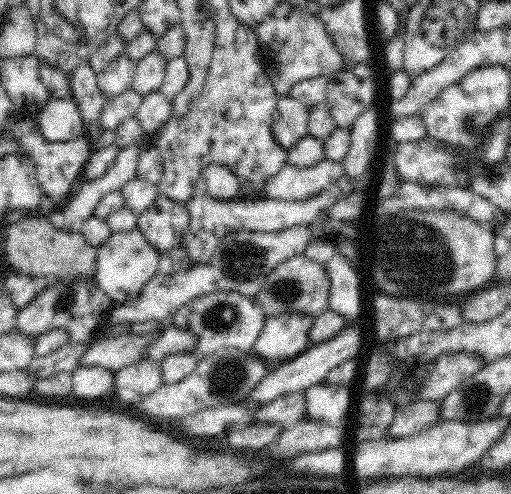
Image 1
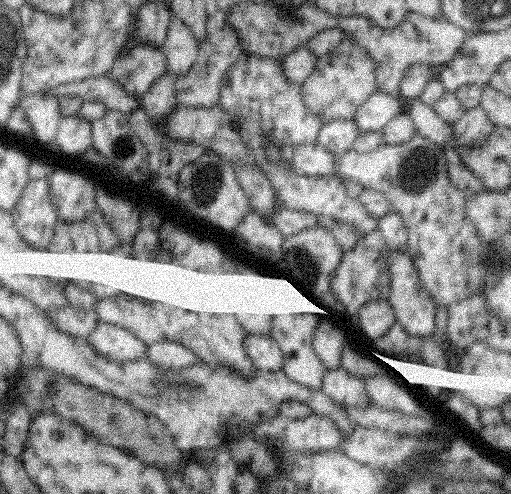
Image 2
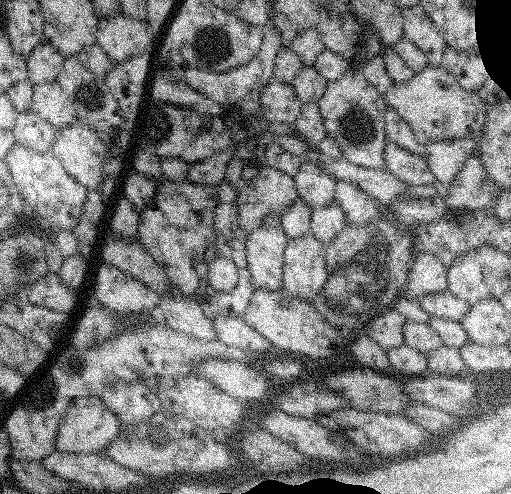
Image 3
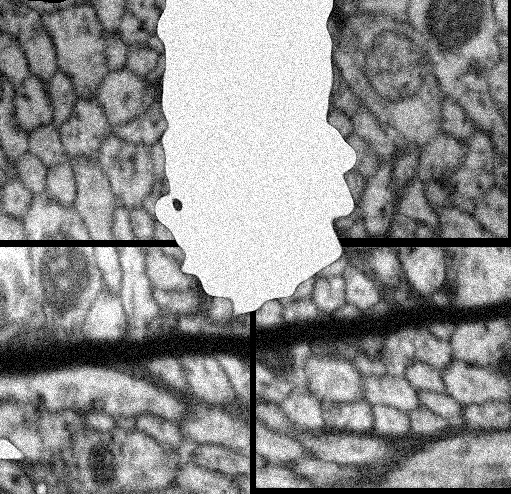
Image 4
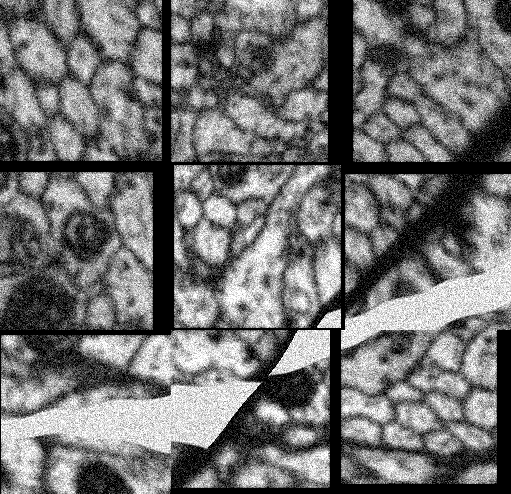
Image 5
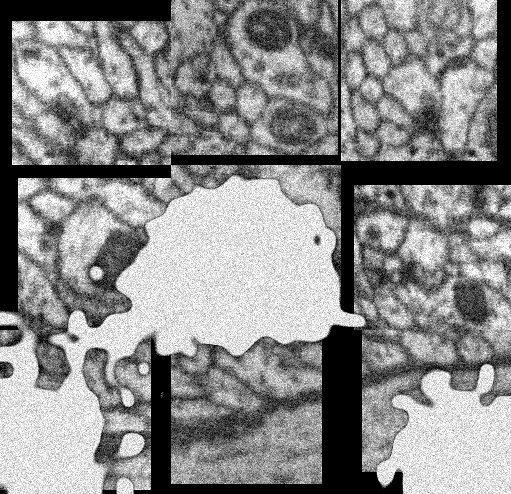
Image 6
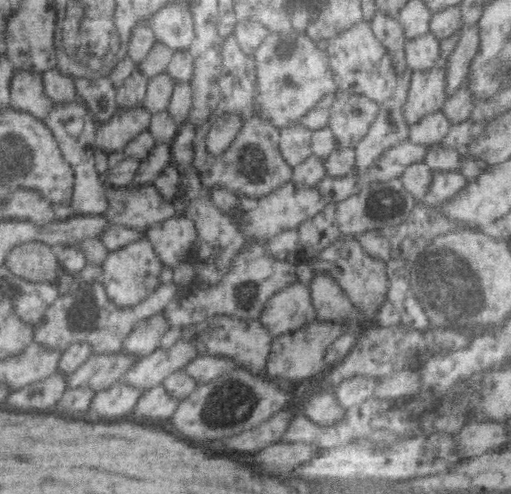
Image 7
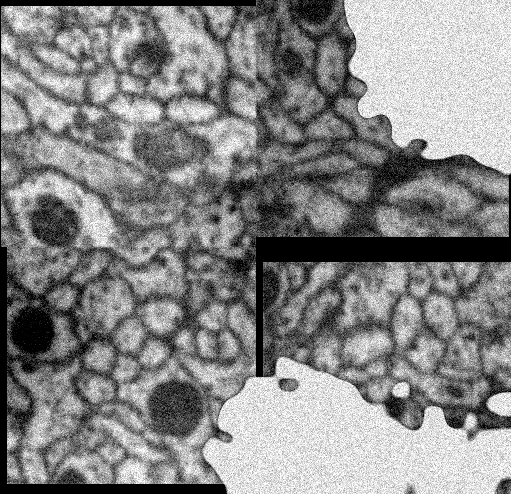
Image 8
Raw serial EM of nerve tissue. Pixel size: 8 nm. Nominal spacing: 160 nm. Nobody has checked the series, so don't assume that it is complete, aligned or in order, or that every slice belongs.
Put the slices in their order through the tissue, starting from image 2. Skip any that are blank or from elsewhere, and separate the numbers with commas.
2, 8, 3, 5, 4, 1, 7, 6

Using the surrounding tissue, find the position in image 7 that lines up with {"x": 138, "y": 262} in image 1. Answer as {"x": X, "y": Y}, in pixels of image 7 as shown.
{"x": 147, "y": 289}

